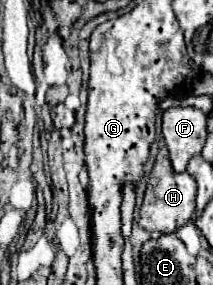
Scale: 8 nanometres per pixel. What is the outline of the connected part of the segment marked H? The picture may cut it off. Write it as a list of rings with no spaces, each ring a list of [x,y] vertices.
[[[165,147],[159,149],[155,167],[151,171],[147,189],[145,189],[145,199],[141,205],[141,217],[139,217],[139,227],[145,231],[161,231],[161,233],[173,233],[181,225],[185,225],[193,213],[195,213],[195,193],[197,193],[197,183],[189,173],[175,173],[169,161],[169,153]]]

